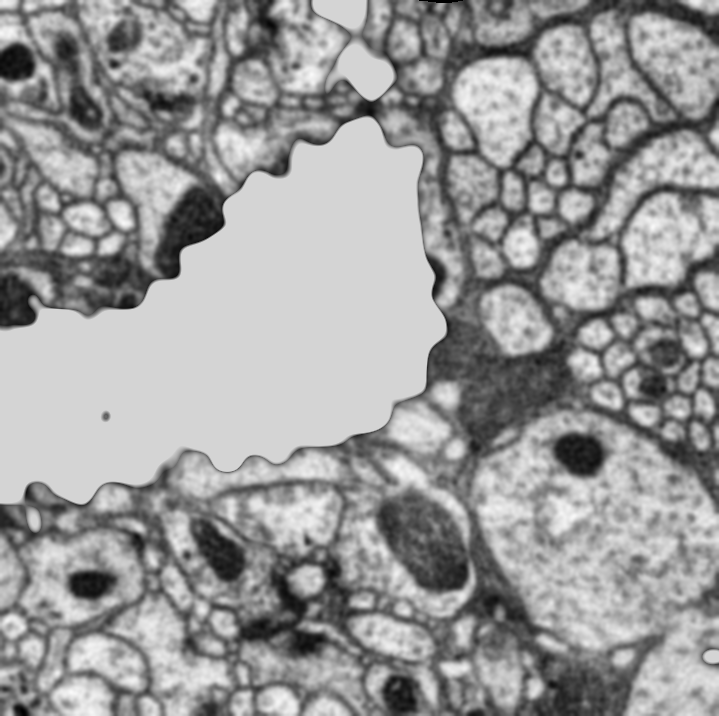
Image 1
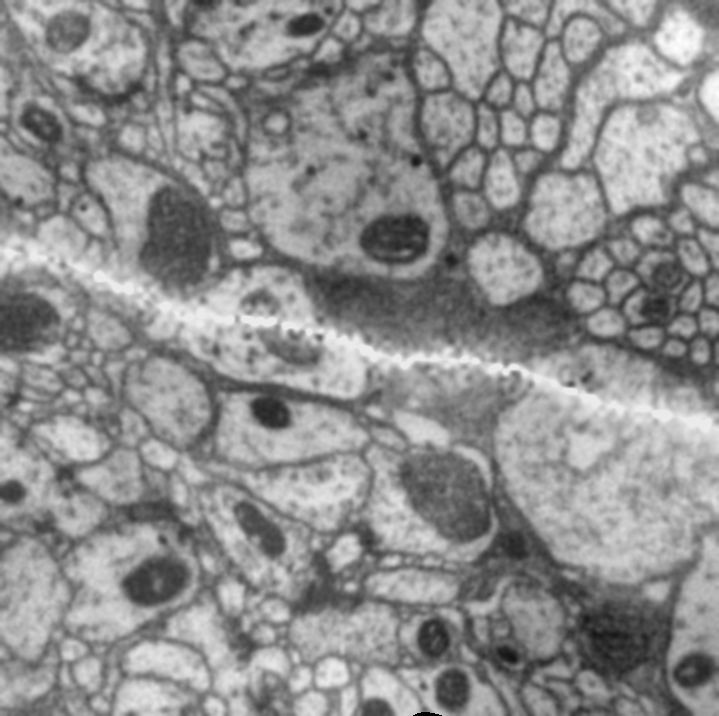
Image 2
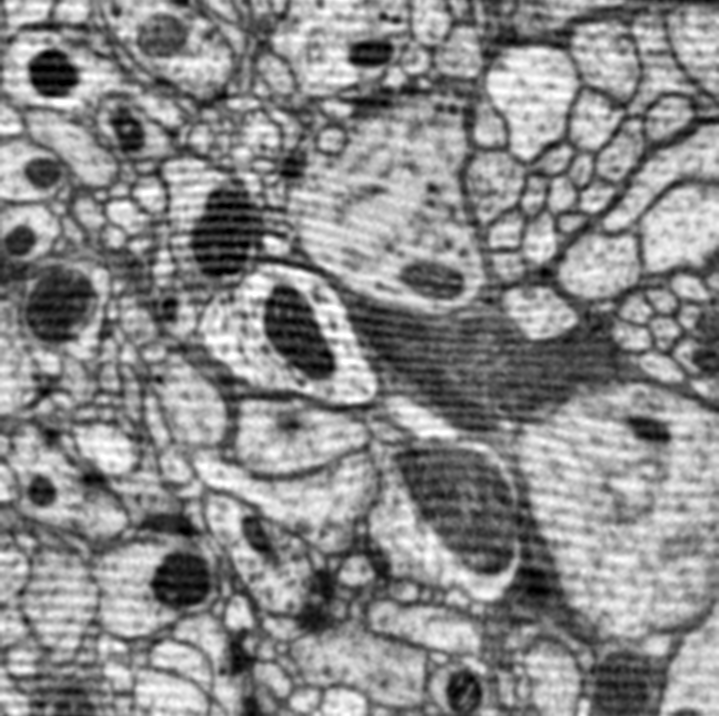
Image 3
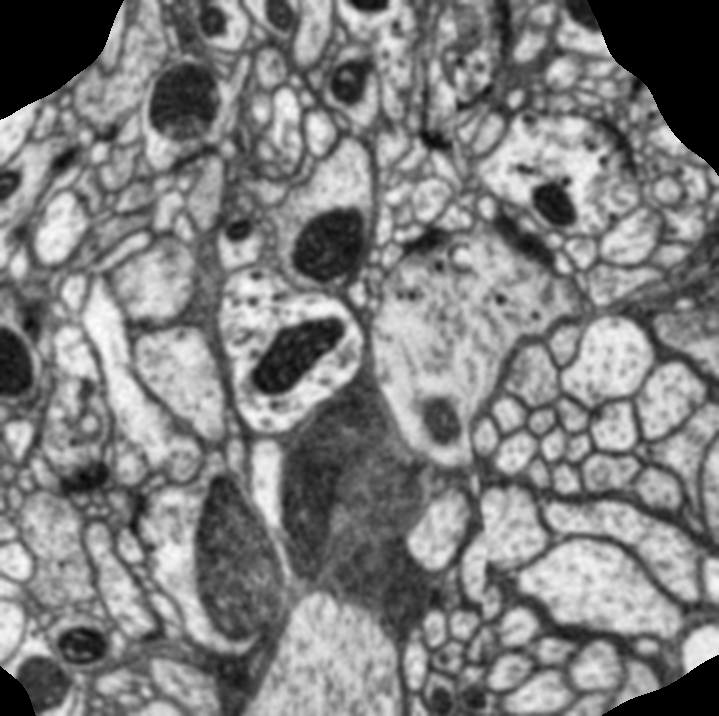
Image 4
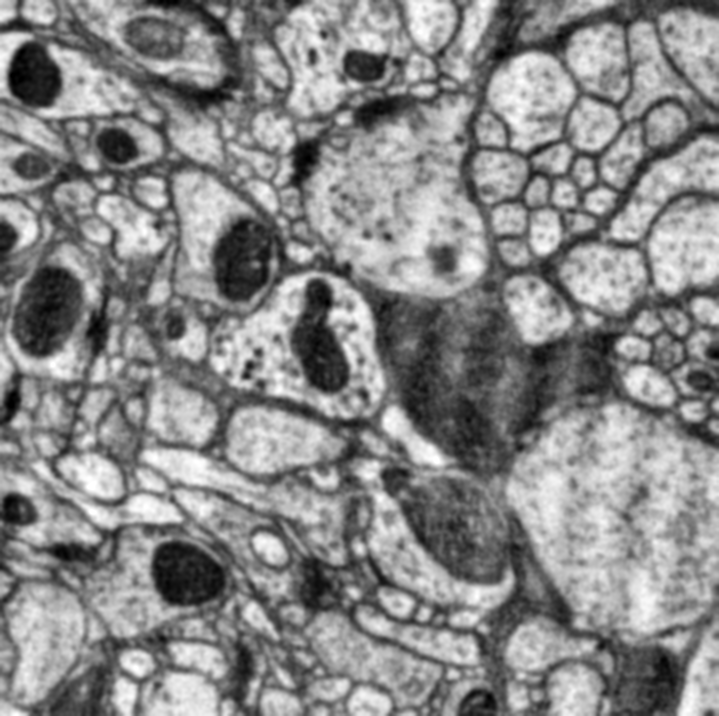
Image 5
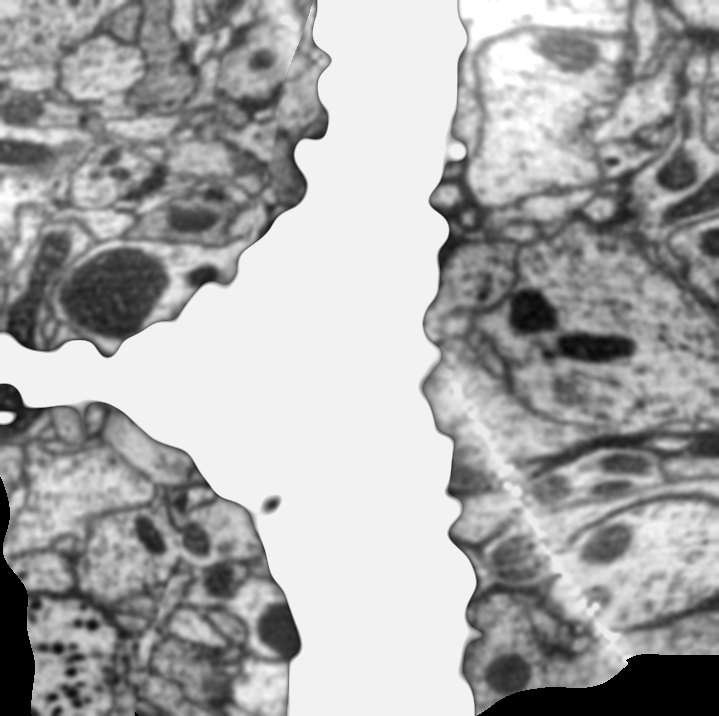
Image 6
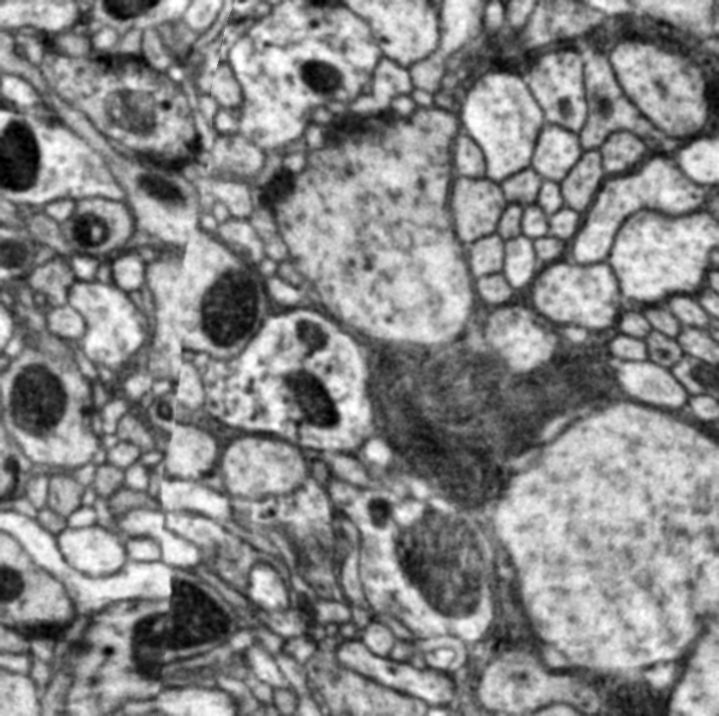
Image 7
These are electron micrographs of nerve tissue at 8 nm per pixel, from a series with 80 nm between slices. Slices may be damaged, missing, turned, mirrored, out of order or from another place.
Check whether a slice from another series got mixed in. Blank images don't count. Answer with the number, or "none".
6

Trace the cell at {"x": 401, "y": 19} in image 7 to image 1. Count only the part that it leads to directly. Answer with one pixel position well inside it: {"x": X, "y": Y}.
{"x": 405, "y": 44}

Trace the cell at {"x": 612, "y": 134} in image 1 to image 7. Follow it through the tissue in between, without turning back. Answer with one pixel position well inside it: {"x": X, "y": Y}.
{"x": 621, "y": 149}

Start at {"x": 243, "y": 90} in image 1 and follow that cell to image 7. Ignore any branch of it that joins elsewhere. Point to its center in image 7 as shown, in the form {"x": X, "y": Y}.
{"x": 220, "y": 77}

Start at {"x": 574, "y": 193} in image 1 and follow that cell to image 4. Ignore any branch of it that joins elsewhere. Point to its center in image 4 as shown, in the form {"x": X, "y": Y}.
{"x": 566, "y": 480}

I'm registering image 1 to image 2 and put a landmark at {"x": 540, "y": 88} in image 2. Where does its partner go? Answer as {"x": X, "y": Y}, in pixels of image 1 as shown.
{"x": 574, "y": 168}

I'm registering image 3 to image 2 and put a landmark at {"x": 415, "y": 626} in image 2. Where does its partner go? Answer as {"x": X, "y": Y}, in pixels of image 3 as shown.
{"x": 440, "y": 674}

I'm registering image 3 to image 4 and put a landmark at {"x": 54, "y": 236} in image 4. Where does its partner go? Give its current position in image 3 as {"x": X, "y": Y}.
{"x": 119, "y": 457}

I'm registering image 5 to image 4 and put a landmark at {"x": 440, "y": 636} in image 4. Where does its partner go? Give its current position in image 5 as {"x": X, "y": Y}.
{"x": 640, "y": 347}

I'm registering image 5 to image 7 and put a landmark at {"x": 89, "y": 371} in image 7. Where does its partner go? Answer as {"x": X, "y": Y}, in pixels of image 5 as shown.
{"x": 110, "y": 280}

